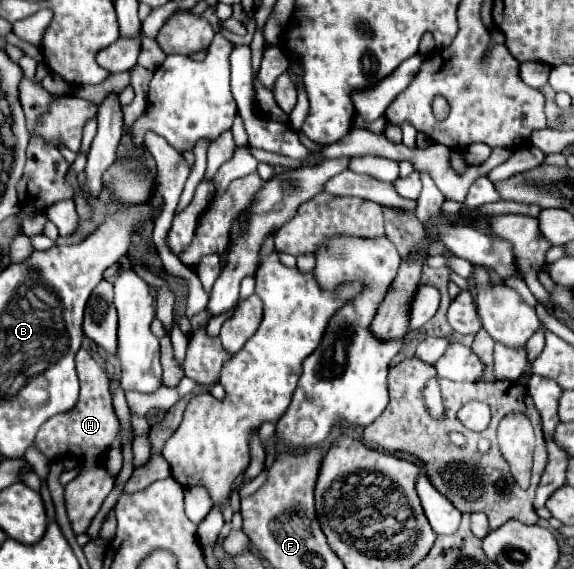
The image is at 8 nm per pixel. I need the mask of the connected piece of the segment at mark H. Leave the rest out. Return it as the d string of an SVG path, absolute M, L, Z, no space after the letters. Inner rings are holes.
M83 348L77 352L75 364L77 364L77 374L81 382L81 396L77 404L69 412L61 412L49 418L49 422L45 422L41 430L37 432L35 440L39 444L39 450L47 458L53 460L53 458L63 458L63 456L73 456L75 460L83 464L83 472L64 486L65 508L71 528L75 534L83 534L113 488L113 478L105 472L103 458L111 440L115 438L119 430L119 420L111 404L109 376L103 370L103 366Z

